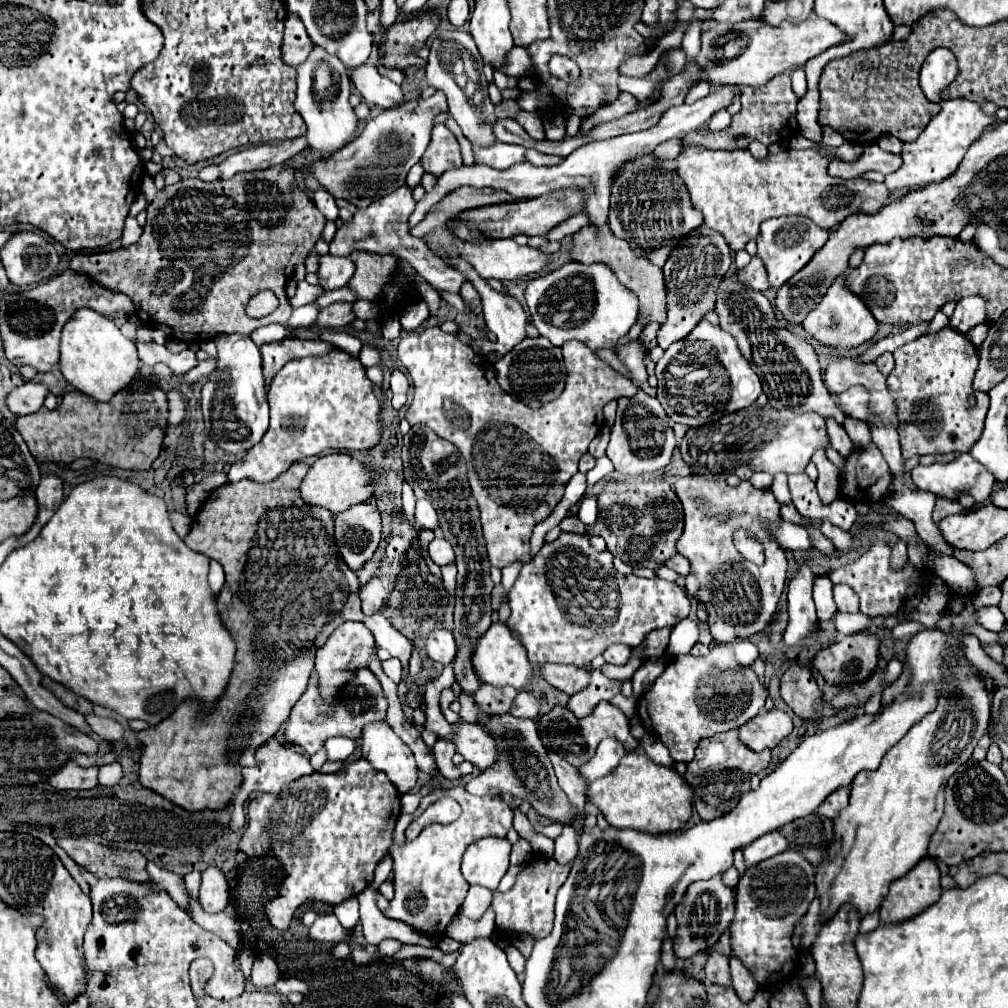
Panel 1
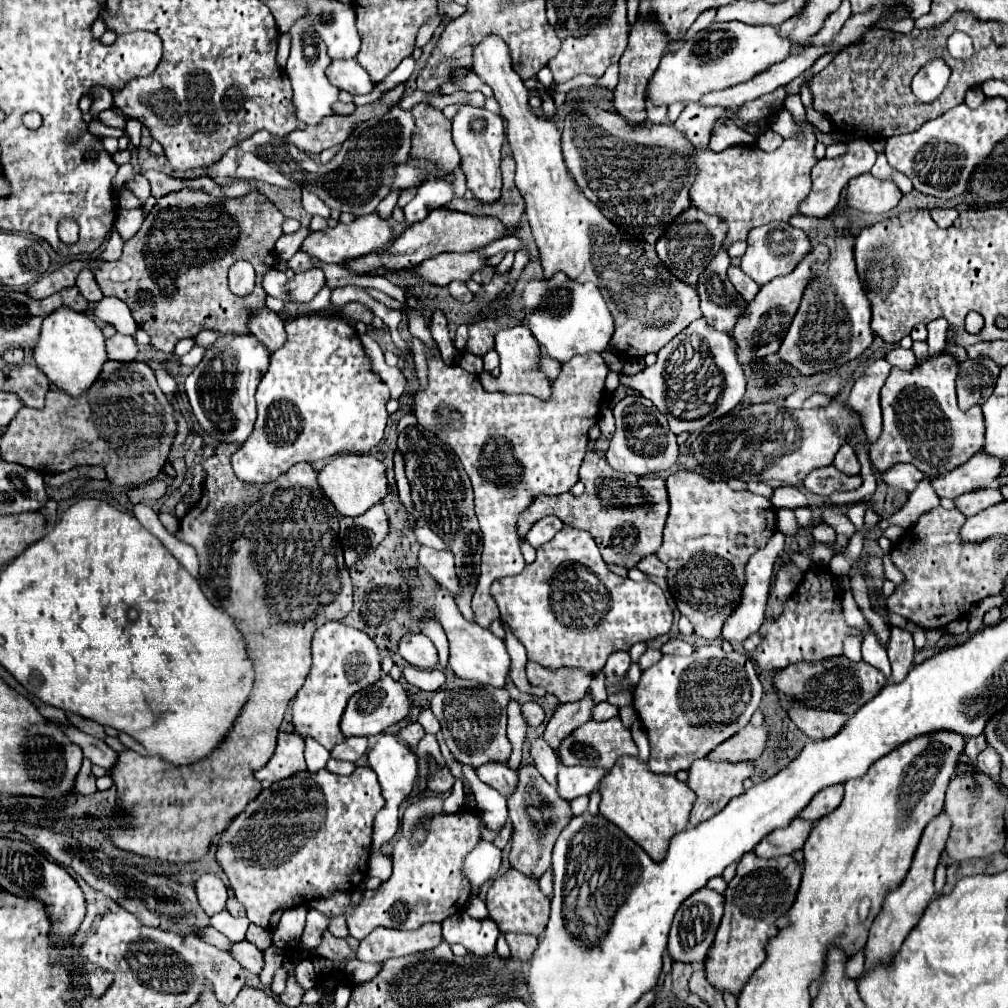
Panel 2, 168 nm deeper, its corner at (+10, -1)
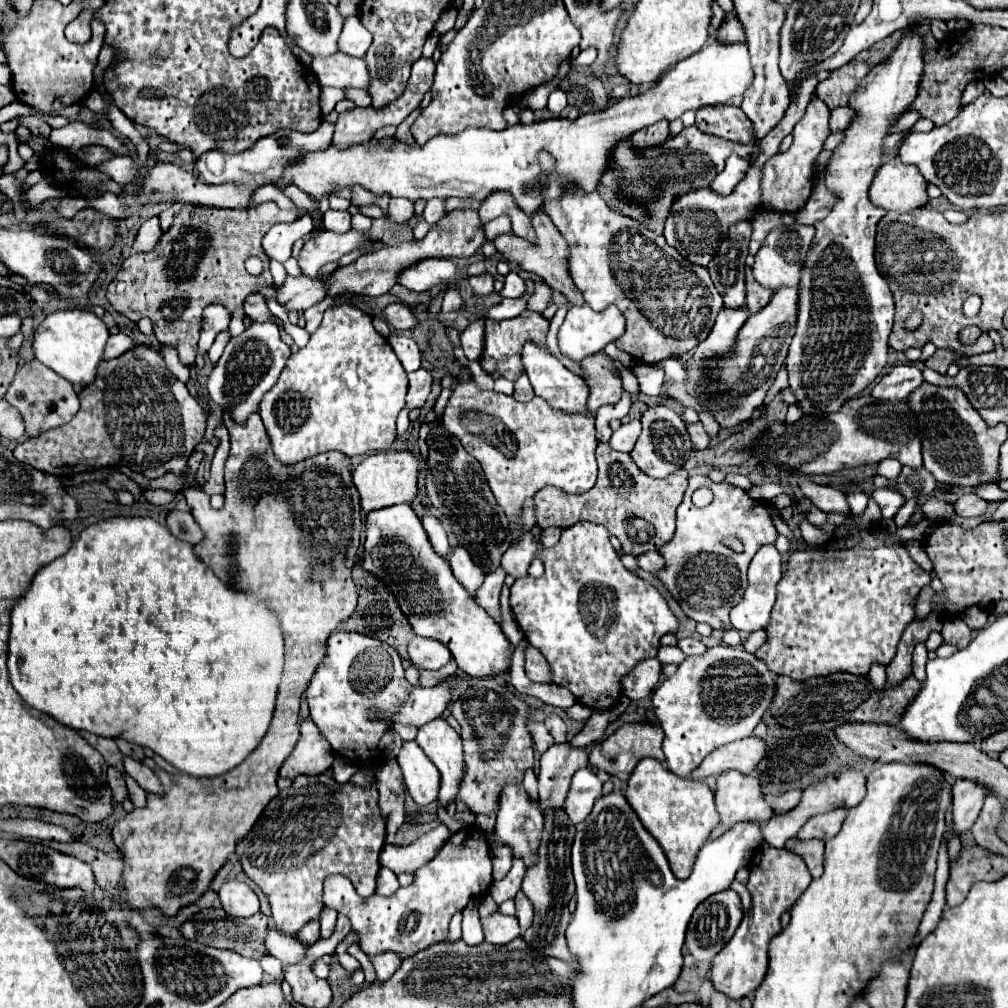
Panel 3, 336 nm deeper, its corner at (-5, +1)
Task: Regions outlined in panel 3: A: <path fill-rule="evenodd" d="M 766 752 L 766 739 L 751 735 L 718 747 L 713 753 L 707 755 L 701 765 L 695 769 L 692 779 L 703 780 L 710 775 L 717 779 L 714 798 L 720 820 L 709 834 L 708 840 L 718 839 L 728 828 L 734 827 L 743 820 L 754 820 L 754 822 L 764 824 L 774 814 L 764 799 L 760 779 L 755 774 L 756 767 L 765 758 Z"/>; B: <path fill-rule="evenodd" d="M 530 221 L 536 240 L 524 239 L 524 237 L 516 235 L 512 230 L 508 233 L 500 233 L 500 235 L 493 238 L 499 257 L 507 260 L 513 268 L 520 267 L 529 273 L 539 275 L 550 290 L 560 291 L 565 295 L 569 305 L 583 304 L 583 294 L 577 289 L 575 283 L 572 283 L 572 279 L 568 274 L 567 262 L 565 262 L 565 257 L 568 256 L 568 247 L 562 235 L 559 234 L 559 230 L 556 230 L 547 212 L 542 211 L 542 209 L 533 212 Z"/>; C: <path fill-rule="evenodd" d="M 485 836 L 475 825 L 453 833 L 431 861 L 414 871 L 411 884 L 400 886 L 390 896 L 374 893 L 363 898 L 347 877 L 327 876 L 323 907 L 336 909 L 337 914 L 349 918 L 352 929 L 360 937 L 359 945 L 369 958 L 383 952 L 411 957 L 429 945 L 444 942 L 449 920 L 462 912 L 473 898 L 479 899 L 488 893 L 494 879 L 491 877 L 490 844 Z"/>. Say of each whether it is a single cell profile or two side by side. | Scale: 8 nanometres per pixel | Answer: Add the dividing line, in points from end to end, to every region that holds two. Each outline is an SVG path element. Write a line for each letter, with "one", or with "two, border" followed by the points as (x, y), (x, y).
A: two, border (754, 773), (729, 769), (721, 772), (716, 778)
B: one
C: one

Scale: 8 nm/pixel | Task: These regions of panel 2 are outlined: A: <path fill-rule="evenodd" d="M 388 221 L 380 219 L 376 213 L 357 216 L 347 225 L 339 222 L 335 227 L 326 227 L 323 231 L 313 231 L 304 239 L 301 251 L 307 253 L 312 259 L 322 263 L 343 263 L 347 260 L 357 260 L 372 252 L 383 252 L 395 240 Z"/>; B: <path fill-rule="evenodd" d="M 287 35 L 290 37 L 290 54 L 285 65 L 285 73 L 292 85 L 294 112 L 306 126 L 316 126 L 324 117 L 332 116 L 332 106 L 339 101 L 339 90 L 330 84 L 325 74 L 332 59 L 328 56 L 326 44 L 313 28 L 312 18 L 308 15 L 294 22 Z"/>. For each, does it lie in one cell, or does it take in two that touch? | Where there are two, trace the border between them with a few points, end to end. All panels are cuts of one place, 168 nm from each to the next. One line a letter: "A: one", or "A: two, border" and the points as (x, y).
A: one
B: one

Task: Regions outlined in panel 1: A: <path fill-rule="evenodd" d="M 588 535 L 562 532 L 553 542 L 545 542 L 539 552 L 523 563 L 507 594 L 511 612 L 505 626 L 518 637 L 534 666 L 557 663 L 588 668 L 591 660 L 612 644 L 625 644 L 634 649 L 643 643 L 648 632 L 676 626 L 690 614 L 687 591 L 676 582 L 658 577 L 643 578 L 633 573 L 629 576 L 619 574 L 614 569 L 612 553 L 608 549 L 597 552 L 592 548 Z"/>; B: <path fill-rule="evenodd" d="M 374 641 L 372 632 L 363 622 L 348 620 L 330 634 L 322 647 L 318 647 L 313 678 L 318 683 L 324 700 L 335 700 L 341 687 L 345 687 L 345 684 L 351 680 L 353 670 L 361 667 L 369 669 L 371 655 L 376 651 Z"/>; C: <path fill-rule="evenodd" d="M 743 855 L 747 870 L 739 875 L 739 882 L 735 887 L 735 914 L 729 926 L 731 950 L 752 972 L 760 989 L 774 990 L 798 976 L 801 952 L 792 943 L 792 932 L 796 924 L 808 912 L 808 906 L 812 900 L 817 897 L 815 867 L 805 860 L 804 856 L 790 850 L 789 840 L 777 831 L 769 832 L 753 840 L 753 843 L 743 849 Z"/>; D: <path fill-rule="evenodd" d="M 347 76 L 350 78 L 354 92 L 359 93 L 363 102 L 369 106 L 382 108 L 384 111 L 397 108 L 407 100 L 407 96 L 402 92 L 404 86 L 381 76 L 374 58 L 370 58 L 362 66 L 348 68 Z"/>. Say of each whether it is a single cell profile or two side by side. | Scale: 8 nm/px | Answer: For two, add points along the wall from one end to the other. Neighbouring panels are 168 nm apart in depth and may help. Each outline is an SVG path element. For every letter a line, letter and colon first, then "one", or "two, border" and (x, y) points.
A: one
B: one
C: two, border (788, 849), (767, 858), (746, 868)
D: one

